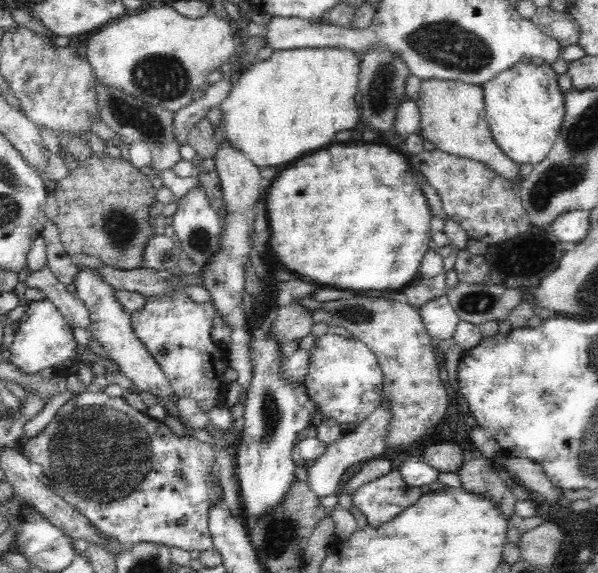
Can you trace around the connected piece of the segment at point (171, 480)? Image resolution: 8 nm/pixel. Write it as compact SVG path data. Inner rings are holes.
M83 391L79 395L75 394L75 397L70 398L58 409L55 417L45 429L26 440L25 445L21 445L21 448L27 459L43 468L43 475L50 479L54 492L87 517L102 537L119 540L119 542L127 545L137 542L161 543L168 547L177 547L187 551L195 549L195 551L202 552L213 548L213 537L209 532L209 515L216 506L222 506L224 497L219 475L213 471L213 465L215 465L215 459L217 459L217 449L189 434L181 435L181 437L173 435L171 429L167 425L163 425L163 421L157 421L148 414L135 410L125 398L109 397L101 391Z

